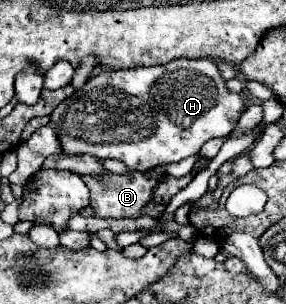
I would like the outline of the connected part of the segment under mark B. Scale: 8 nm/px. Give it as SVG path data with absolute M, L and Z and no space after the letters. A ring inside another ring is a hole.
M103 170L103 174L97 176L83 176L83 182L89 188L89 208L99 218L139 218L143 214L161 220L165 214L163 204L151 204L153 202L153 190L159 186L163 176L153 178L147 172L127 172L127 174L113 174L109 170Z

